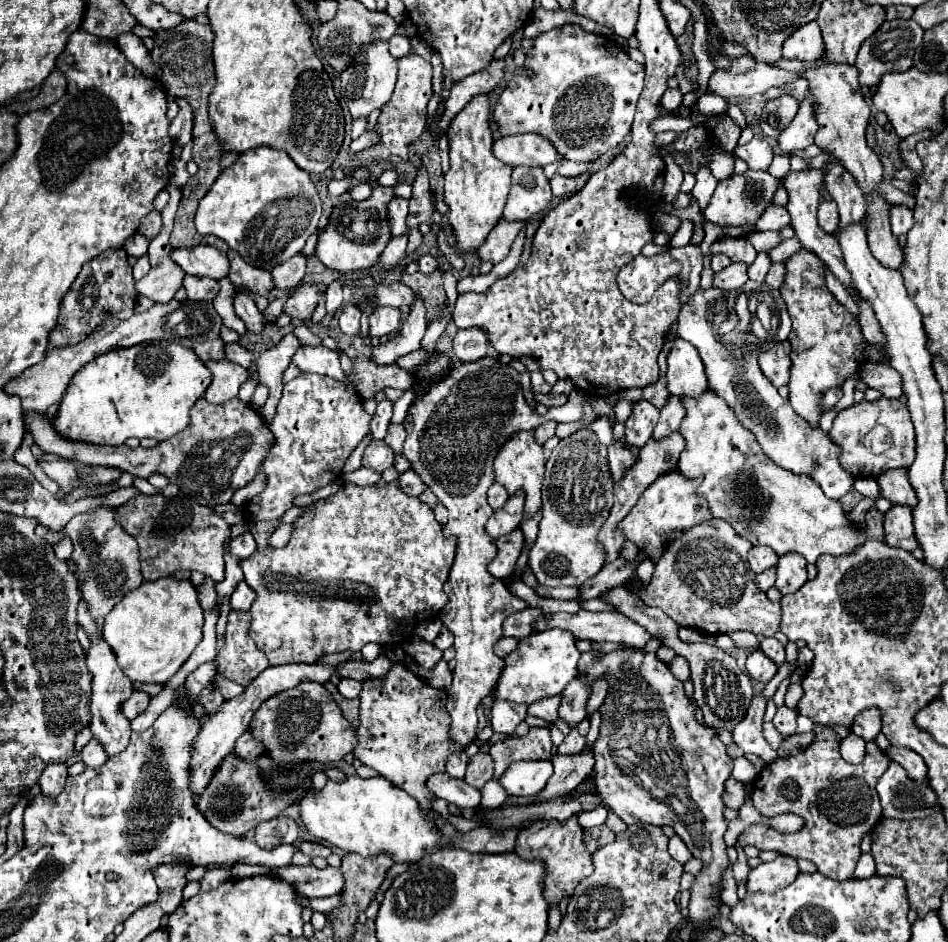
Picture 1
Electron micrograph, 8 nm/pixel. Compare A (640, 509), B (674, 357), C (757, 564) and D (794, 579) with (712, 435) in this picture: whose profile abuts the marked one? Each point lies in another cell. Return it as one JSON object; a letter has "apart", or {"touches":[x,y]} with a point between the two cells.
{"A":{"touches":[698,489]},"B":{"touches":[694,395]},"C":{"touches":[768,546]},"D":{"touches":[796,554]}}

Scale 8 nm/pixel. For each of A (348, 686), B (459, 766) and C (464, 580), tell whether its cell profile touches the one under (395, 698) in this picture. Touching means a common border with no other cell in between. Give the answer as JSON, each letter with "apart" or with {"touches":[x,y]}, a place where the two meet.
{"A":{"touches":[361,688]},"B":{"touches":[449,755]},"C":{"touches":[450,723]}}

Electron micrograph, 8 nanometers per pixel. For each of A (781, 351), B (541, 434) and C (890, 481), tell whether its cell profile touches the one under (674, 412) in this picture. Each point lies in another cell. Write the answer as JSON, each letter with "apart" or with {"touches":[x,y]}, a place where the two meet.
{"A":"apart","B":"apart","C":"apart"}

